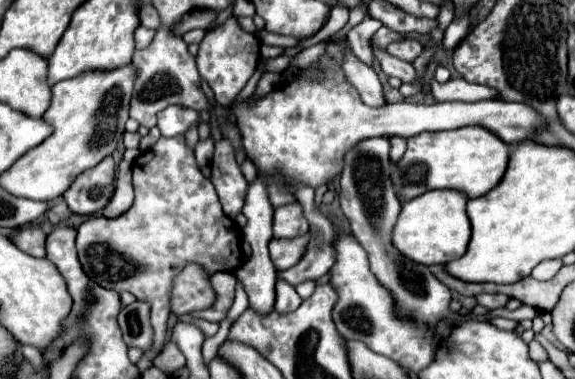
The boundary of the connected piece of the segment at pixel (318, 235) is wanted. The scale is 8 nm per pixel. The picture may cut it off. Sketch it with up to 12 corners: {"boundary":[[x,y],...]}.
{"boundary":[[311,187],[295,199],[313,239],[305,257],[277,273],[291,285],[319,279],[337,257],[335,227],[315,209]]}

